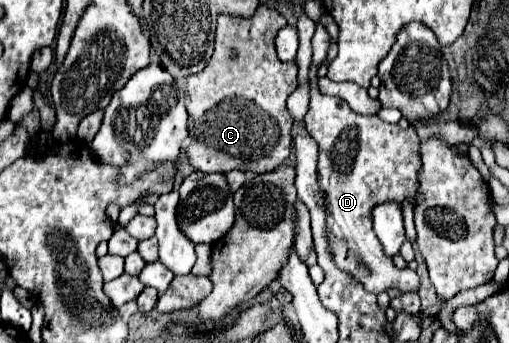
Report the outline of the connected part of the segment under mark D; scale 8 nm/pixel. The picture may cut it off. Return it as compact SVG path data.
M321 23L316 24L312 38L312 61L309 67L310 102L305 115L305 129L319 143L319 185L325 191L327 203L327 235L333 247L337 267L349 271L371 293L399 289L405 293L419 291L419 275L397 269L385 257L383 247L373 233L371 211L385 201L401 203L405 197L417 197L417 171L419 171L419 137L415 127L405 131L397 125L375 117L357 115L345 101L321 95L317 85L317 70L327 56L331 37Z

